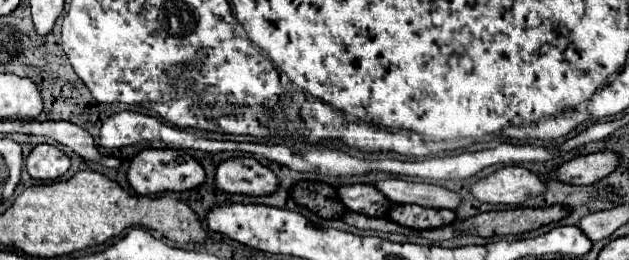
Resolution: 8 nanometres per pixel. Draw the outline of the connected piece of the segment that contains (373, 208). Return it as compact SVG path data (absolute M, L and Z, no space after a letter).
M369 184L339 186L337 194L349 210L365 216L385 216L391 208L391 200L387 200L375 186Z

